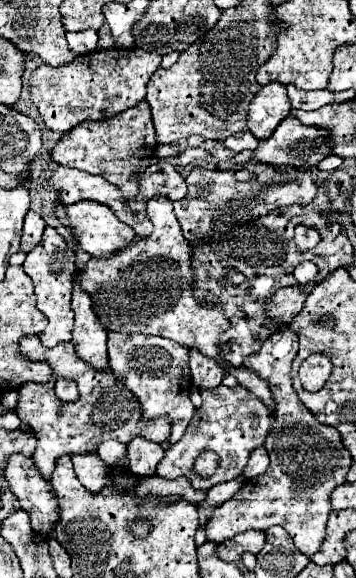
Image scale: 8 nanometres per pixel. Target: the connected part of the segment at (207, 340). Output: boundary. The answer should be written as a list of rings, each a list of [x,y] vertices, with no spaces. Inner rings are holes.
[[[162,196],[152,198],[148,202],[148,216],[154,224],[154,232],[150,234],[150,238],[146,236],[138,242],[130,242],[110,258],[92,256],[88,264],[76,274],[78,286],[92,298],[98,320],[108,332],[156,334],[186,348],[196,348],[200,354],[214,358],[224,374],[236,376],[240,386],[250,390],[270,408],[270,412],[274,412],[276,400],[268,380],[260,378],[246,366],[230,366],[222,358],[220,336],[230,328],[230,320],[226,318],[222,306],[202,302],[194,296],[194,282],[190,278],[194,278],[196,270],[190,262],[190,246],[182,236],[180,224],[172,210],[172,202]]]

